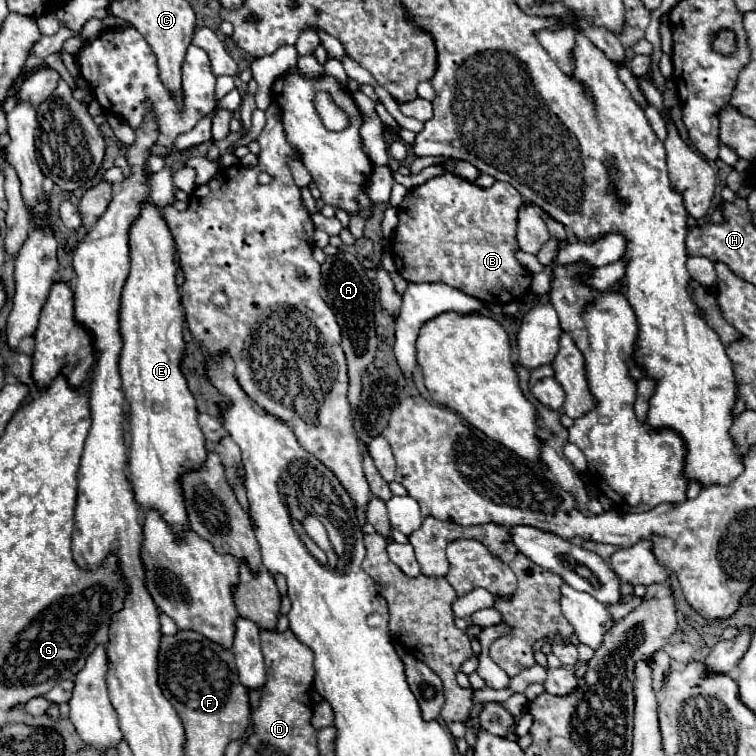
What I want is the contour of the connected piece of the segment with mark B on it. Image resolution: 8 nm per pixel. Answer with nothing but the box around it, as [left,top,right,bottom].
[392,174,532,304]

